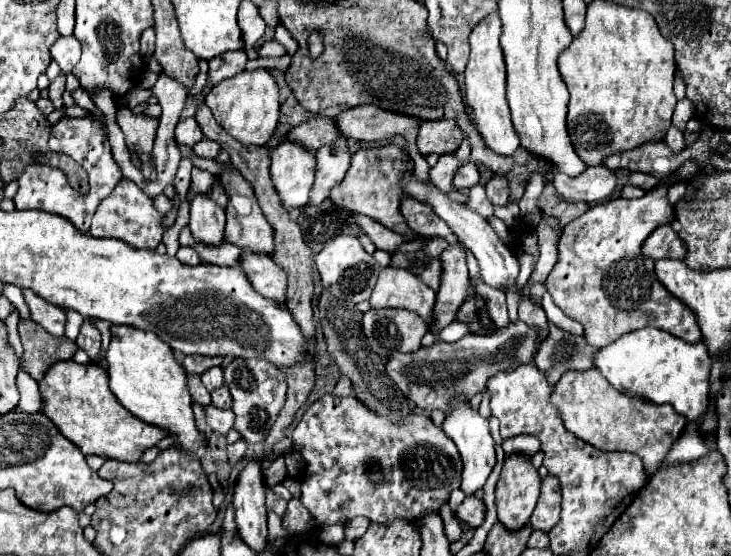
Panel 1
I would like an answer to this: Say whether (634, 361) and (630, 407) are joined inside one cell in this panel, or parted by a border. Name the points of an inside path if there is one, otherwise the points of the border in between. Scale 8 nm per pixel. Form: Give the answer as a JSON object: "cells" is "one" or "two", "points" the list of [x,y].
{"cells":"two","points":[[596,369],[599,369],[601,374],[619,392],[624,392],[629,396],[637,397],[653,404],[671,404],[688,422]]}

